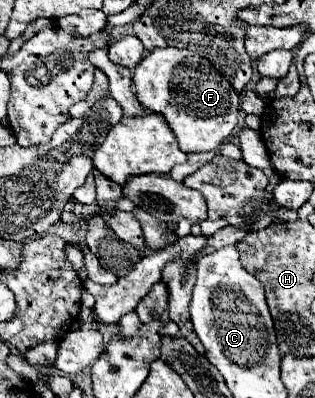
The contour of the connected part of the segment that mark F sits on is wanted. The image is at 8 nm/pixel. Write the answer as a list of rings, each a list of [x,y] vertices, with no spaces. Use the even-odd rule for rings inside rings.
[[[157,48],[133,72],[135,94],[141,106],[163,114],[183,152],[215,152],[237,124],[239,94],[231,82],[205,58],[191,50]]]

